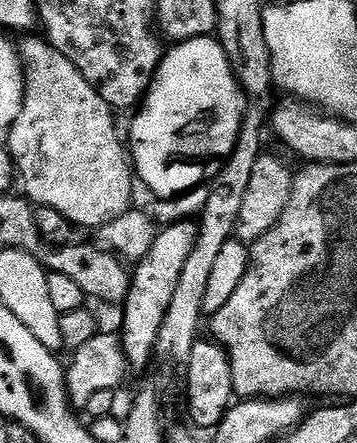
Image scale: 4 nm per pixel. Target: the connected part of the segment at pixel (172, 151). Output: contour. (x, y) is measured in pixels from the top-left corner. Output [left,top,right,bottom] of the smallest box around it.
[128,36,246,197]

